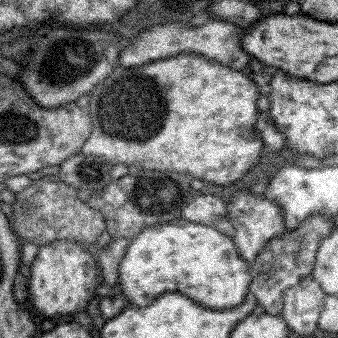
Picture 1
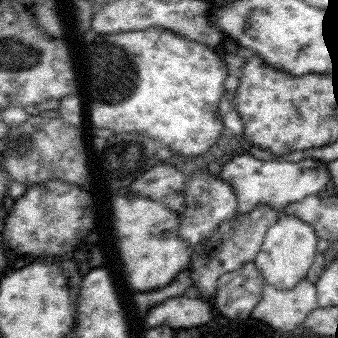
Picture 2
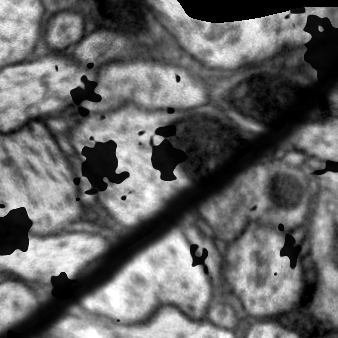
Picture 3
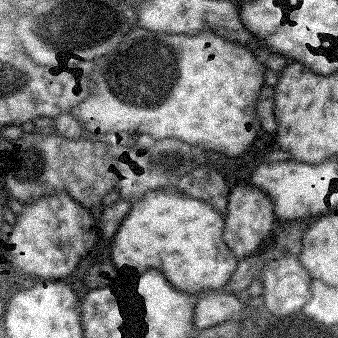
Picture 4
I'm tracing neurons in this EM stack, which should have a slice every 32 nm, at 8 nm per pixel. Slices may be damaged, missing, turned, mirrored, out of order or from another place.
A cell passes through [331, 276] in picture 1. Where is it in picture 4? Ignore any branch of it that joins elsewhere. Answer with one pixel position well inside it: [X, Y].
[329, 248]

